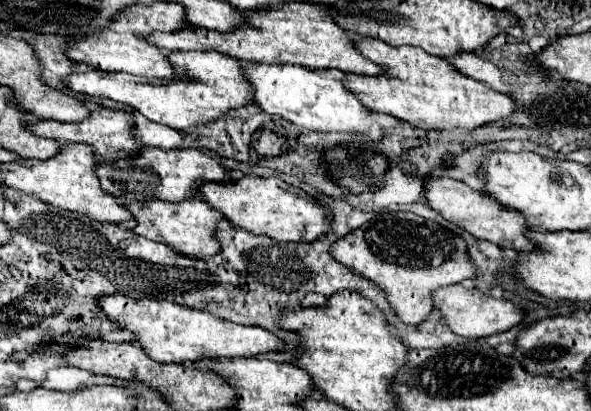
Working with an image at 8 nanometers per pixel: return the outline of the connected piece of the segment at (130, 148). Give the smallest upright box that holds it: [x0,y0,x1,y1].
[28,109,142,161]

